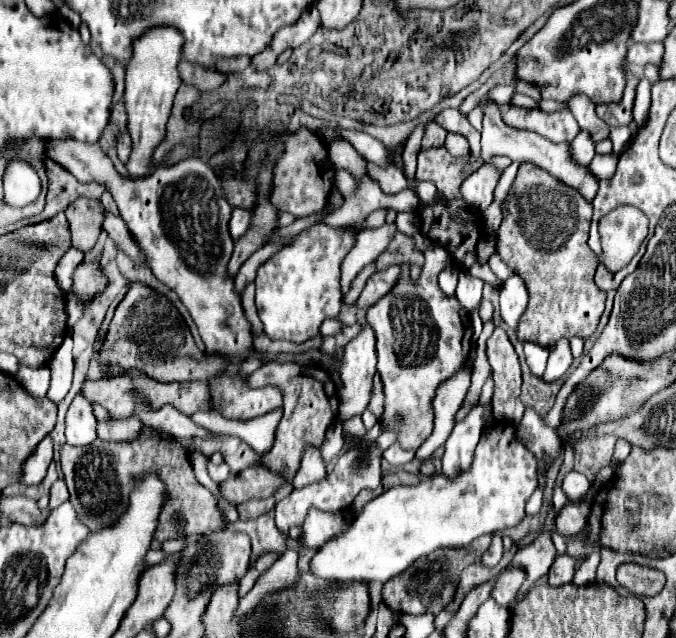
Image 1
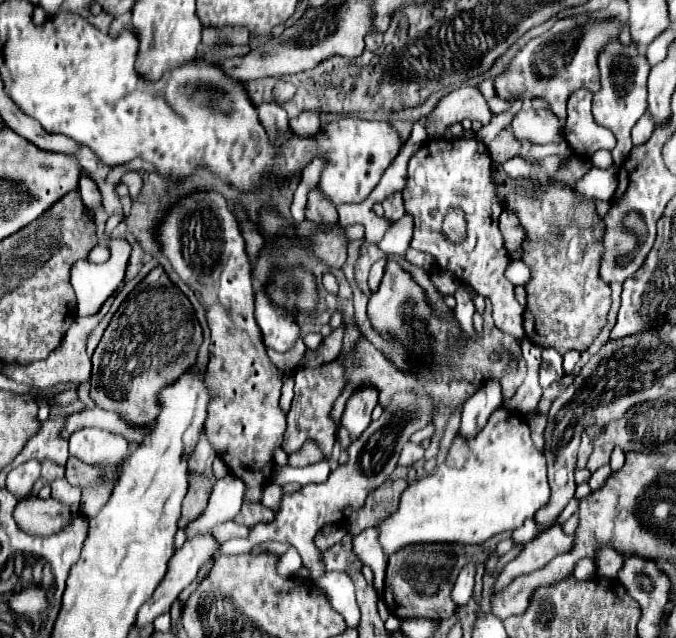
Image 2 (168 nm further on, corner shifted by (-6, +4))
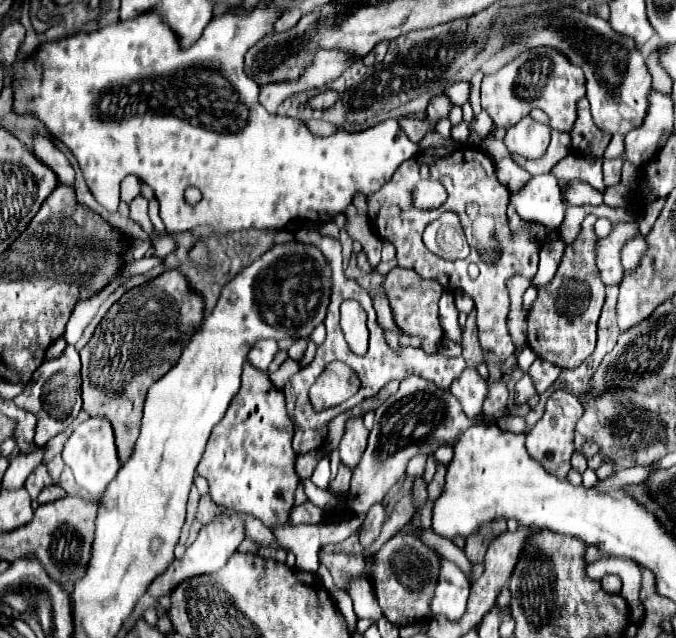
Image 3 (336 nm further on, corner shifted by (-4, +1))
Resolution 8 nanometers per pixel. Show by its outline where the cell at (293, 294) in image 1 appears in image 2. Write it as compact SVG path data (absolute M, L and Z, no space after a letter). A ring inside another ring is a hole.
M264 286L256 292L256 324L260 326L262 342L266 348L286 352L300 338L298 324L290 316L282 316L282 312L268 302L262 290Z

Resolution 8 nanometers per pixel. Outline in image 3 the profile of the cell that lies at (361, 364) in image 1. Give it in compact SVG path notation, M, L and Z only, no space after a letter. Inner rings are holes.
M362 415L352 417L346 423L346 431L344 431L342 441L340 441L342 463L346 463L348 467L356 467L356 463L360 461L360 455L366 447L366 439L368 439L368 429L362 423Z

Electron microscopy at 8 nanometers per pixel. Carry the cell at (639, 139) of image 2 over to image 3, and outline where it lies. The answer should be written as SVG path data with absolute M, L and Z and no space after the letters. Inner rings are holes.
M612 137L612 141L610 141L610 145L608 145L608 149L606 149L606 155L604 155L604 159L616 159L618 155L622 157L626 153L626 147L624 147L624 137Z

